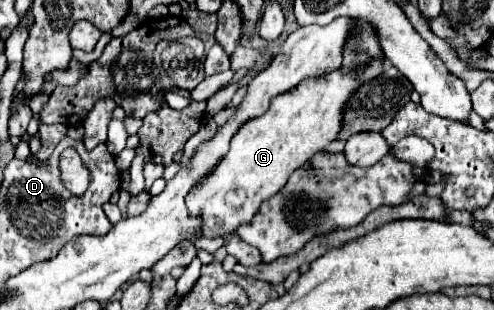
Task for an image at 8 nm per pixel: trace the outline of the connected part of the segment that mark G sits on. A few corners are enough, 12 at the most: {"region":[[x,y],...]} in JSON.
{"region":[[377,77],[303,81],[247,121],[187,195],[203,237],[251,221],[329,145],[353,91]]}

